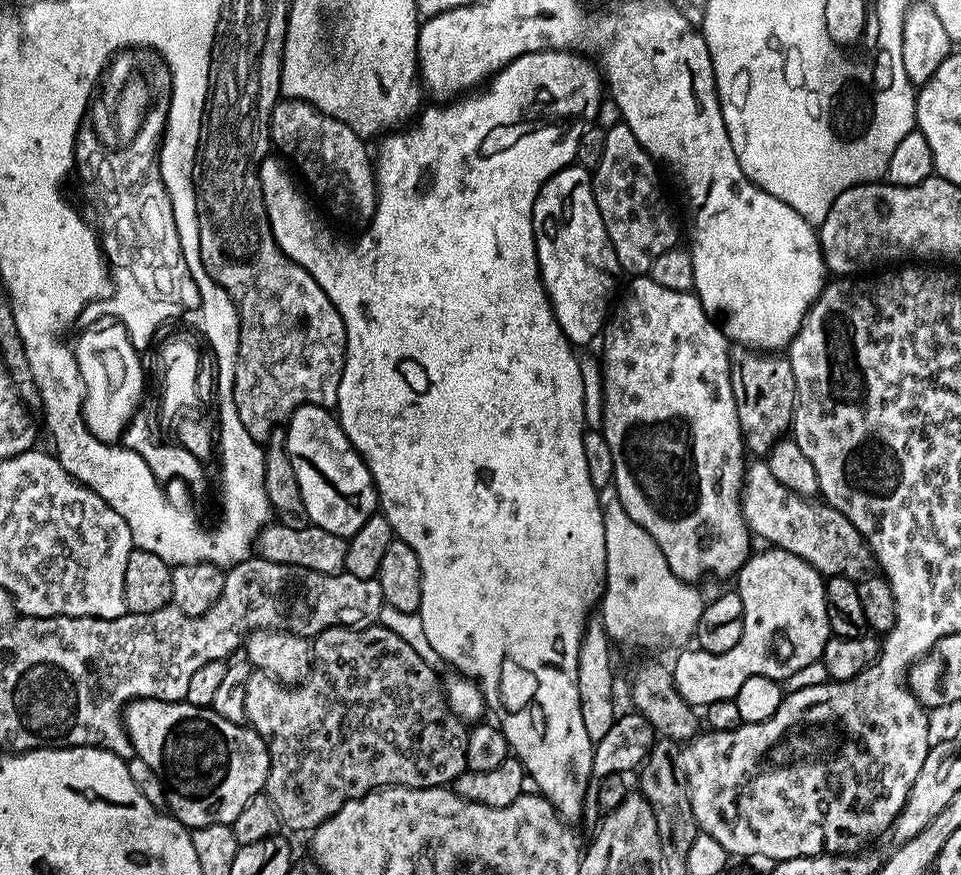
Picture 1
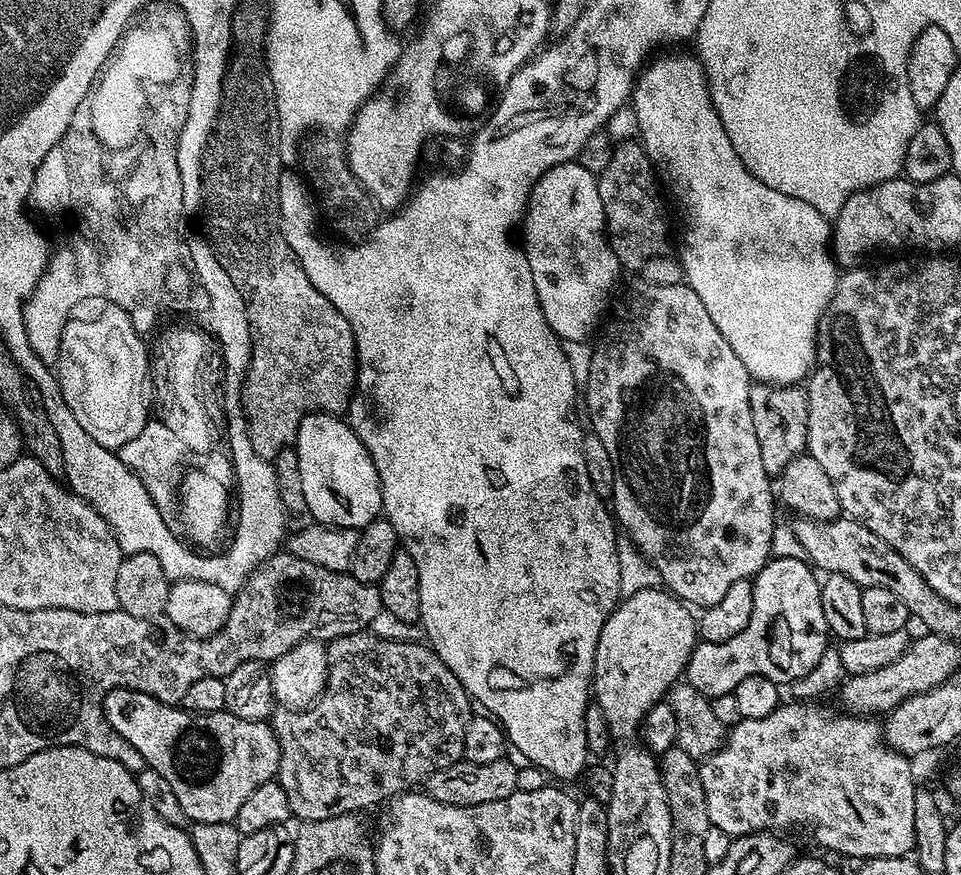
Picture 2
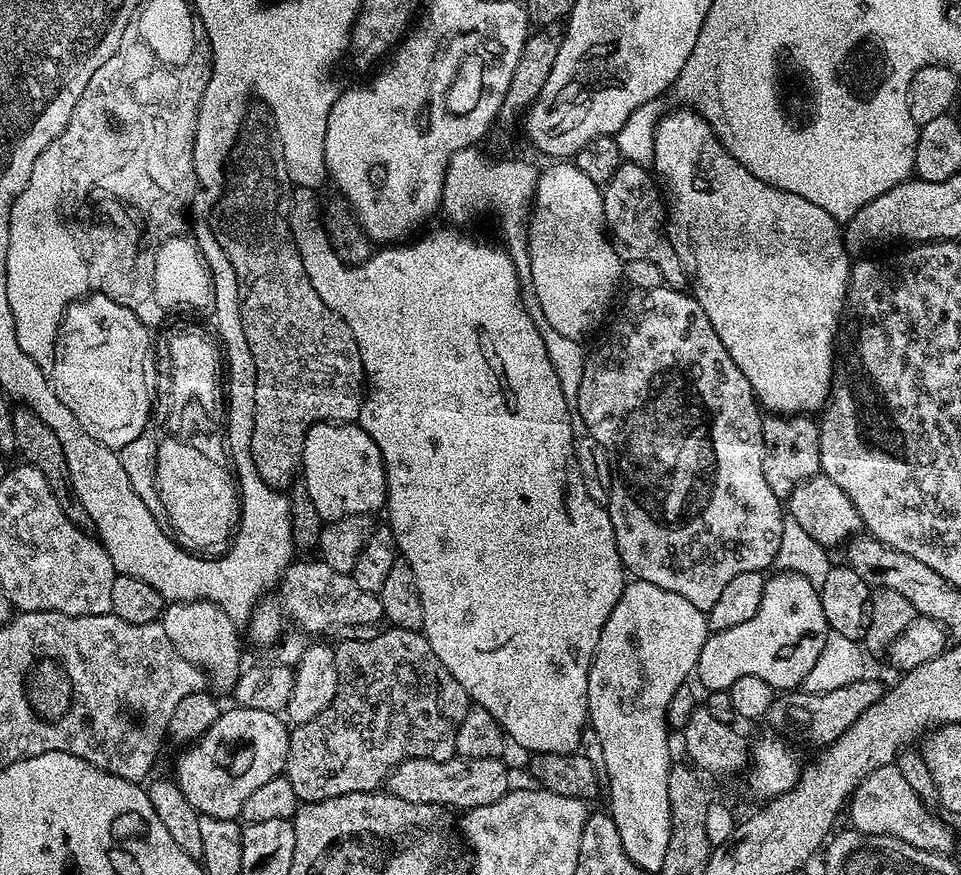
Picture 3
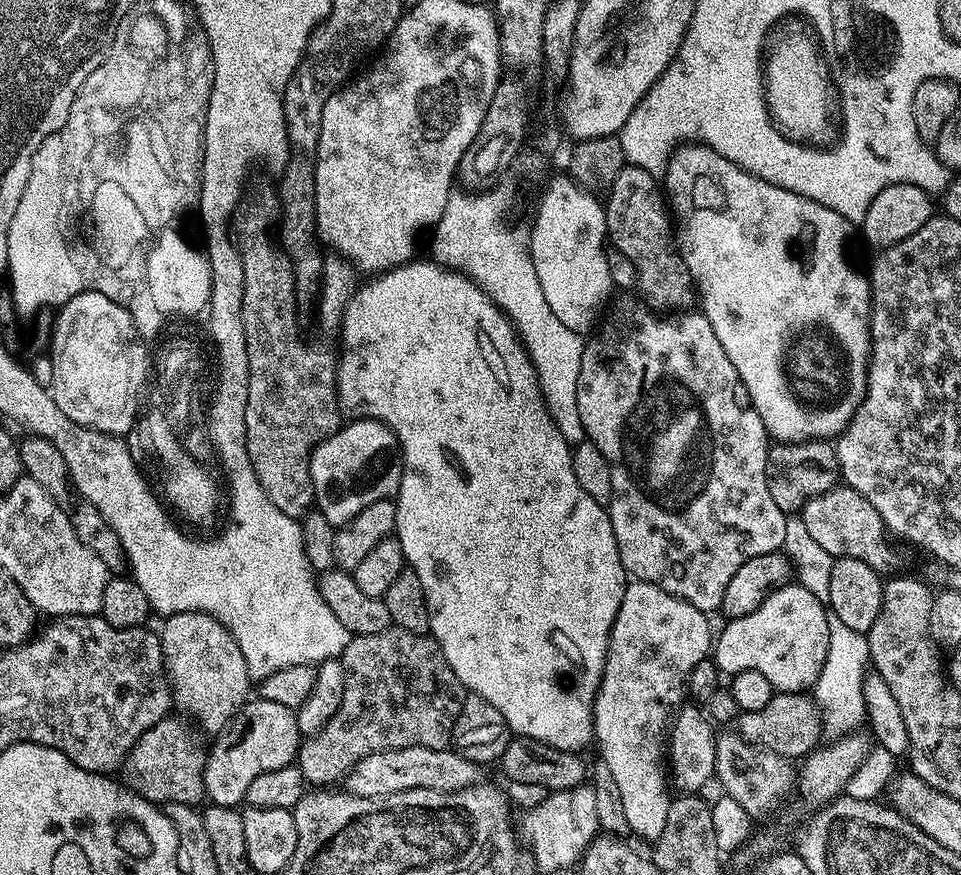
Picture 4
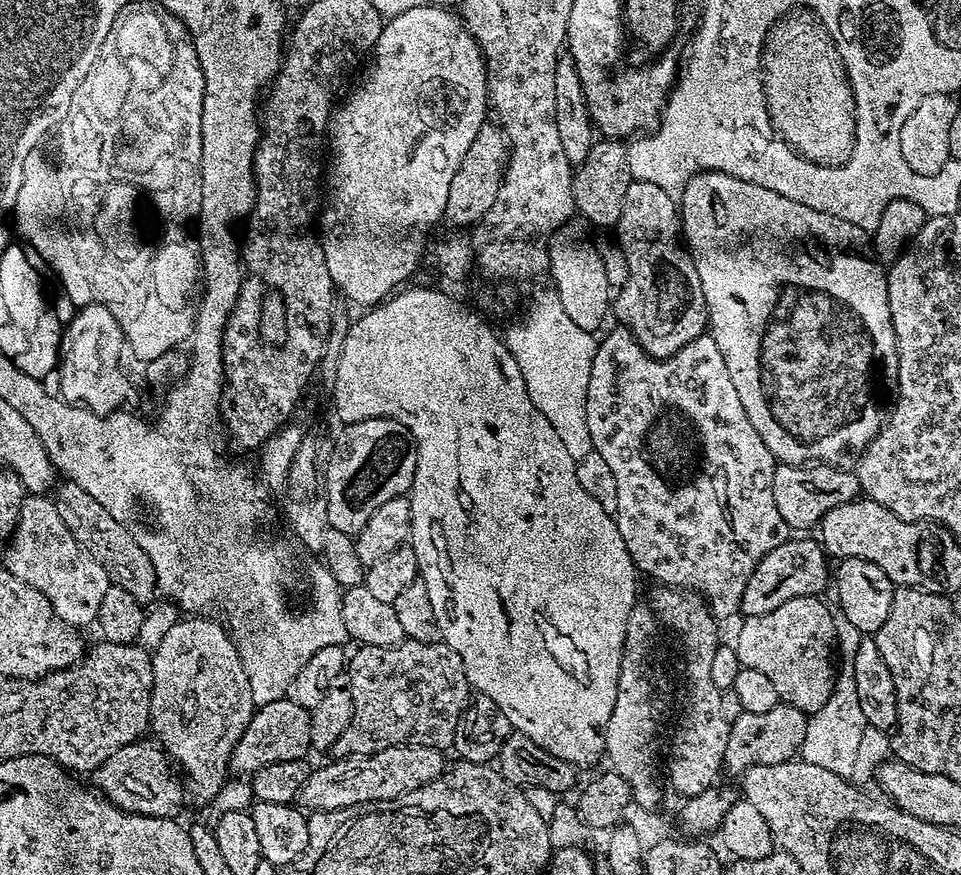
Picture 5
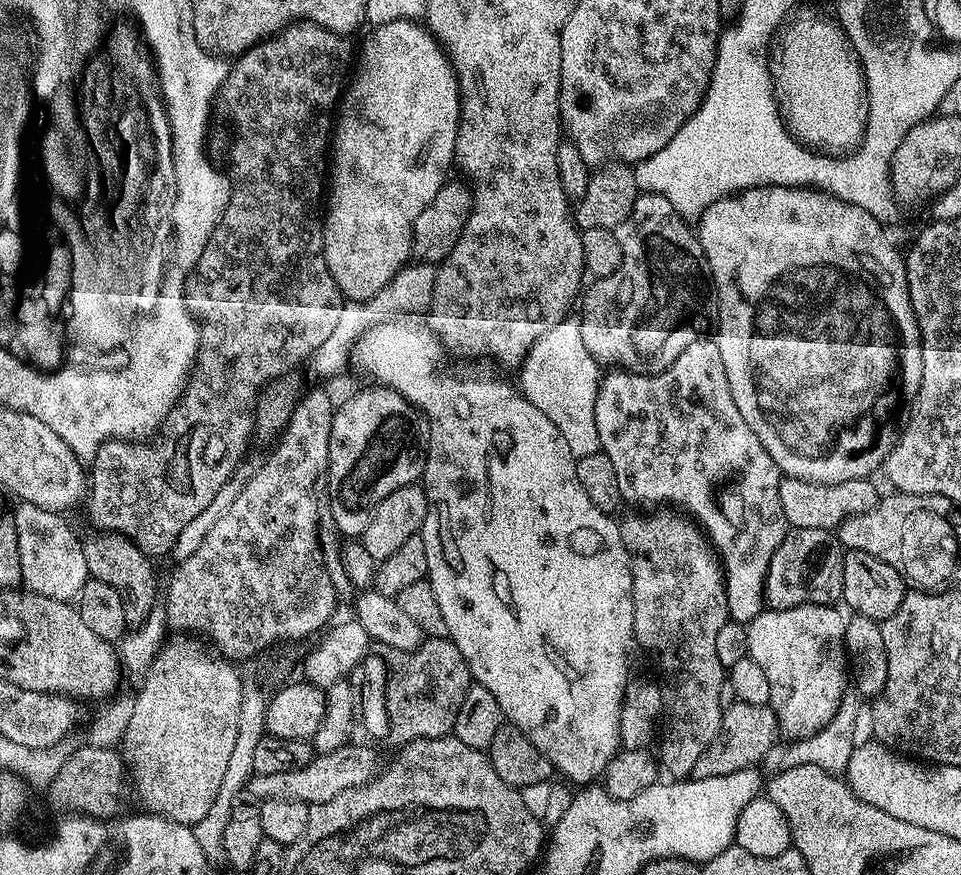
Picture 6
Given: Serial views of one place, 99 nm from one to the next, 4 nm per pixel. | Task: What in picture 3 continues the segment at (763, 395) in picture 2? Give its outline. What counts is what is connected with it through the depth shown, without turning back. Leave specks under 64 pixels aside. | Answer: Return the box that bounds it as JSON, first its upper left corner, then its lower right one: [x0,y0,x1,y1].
[762,414,821,502]

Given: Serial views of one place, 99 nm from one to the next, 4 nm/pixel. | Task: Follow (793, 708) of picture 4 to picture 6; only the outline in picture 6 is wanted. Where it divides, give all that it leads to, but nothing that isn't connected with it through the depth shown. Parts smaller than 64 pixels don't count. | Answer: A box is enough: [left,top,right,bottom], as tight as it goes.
[691,700,778,779]

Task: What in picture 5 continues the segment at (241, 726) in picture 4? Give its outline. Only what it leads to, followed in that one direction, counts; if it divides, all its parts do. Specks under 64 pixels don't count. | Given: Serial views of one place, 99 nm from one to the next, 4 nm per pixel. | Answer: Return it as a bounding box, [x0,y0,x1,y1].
[230,698,312,774]

